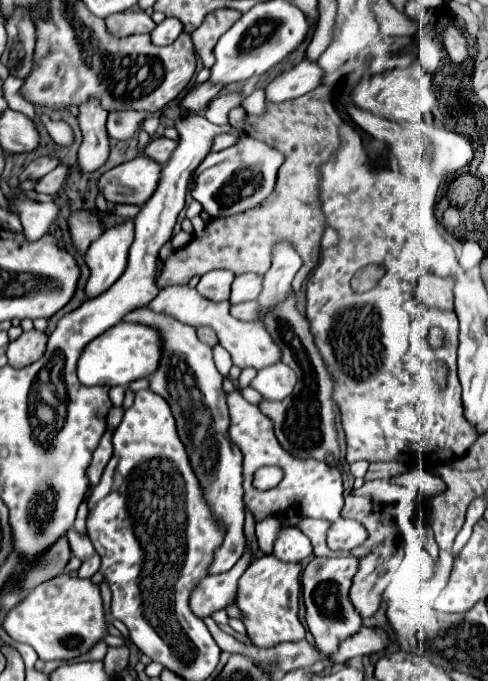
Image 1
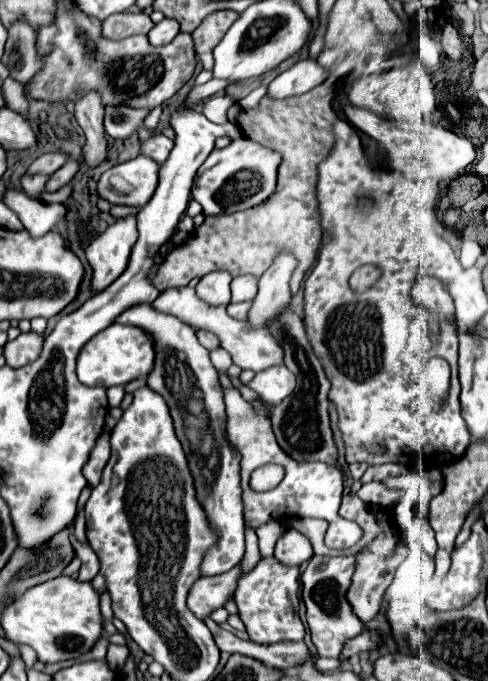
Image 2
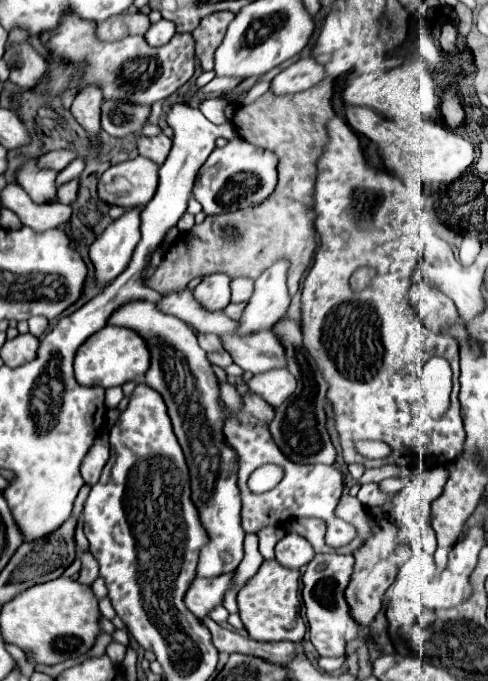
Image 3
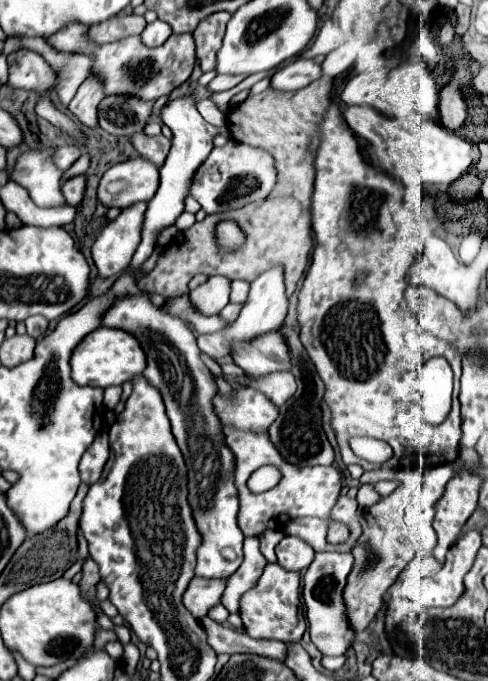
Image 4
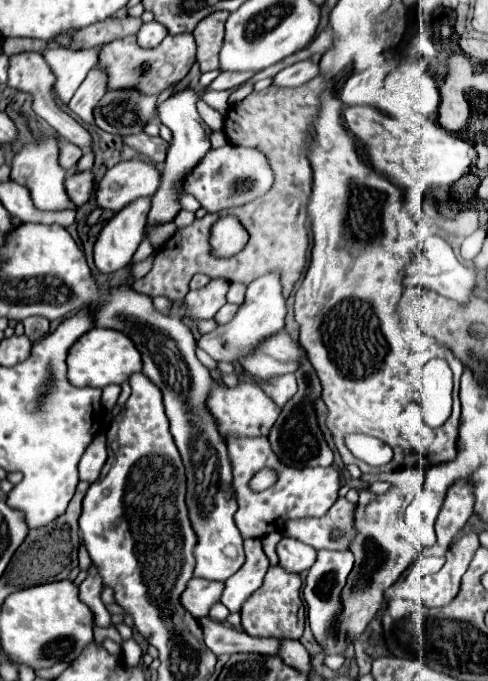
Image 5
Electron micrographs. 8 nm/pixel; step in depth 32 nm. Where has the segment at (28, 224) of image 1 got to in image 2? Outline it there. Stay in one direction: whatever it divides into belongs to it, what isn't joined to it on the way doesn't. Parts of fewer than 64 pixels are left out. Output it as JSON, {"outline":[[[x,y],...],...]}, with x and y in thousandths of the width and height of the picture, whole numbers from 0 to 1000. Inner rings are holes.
{"outline":[[[16,276],[8,282],[8,300],[37,314],[41,326],[66,341],[66,347],[86,347],[90,341],[107,338],[139,314],[131,300],[90,300],[66,294],[49,279],[37,276]]]}

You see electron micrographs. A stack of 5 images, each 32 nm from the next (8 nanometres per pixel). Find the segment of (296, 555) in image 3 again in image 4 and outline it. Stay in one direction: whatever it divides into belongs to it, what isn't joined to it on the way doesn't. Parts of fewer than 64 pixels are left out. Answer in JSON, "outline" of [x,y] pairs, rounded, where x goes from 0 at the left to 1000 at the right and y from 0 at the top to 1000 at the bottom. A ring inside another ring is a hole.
{"outline":[[[582,787],[566,802],[570,828],[598,840],[627,837],[643,822],[643,808],[607,787]]]}

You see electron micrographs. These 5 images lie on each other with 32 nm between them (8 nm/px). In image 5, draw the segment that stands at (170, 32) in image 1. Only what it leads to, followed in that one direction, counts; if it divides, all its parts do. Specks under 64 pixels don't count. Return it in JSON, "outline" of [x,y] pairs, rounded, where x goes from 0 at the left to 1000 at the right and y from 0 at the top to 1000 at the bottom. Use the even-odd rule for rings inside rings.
{"outline":[[[303,32],[303,35],[287,38],[287,44],[279,50],[279,59],[283,59],[283,68],[291,68],[291,70],[316,70],[340,56],[340,50],[344,47],[336,47],[332,35]]]}

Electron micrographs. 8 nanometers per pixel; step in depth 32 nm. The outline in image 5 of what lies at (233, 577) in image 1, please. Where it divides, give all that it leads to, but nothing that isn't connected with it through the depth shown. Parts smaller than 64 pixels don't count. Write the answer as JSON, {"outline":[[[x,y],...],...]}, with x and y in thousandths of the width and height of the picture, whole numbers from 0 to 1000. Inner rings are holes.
{"outline":[[[393,849],[381,860],[381,866],[373,869],[369,884],[402,910],[410,910],[451,881],[455,866],[459,866],[459,858],[451,858],[451,855]]]}

